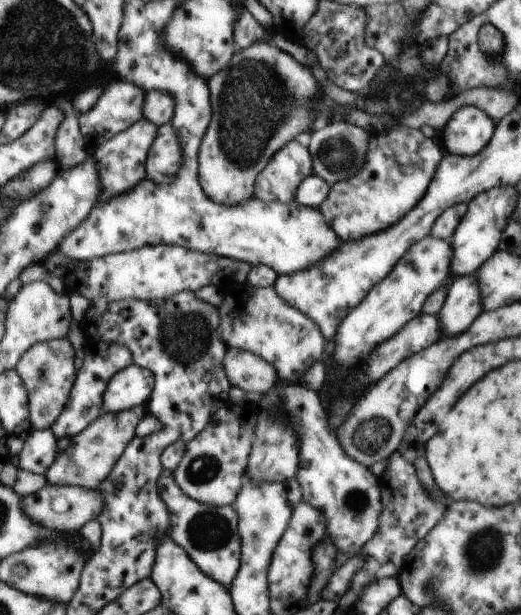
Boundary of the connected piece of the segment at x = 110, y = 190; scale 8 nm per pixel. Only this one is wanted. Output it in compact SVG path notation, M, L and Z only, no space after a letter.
M142 118L120 134L116 134L110 140L105 141L98 148L90 150L91 158L94 158L100 172L100 198L99 202L109 202L112 196L129 192L147 177L145 171L146 160L150 153L153 141L156 139L158 127L150 120Z

